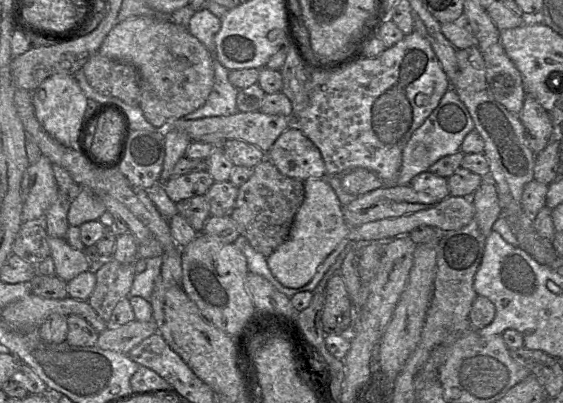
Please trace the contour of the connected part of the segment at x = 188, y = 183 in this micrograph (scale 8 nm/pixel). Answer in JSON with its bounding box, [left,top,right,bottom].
[164,170,214,203]

